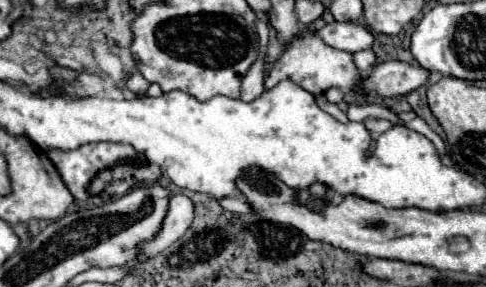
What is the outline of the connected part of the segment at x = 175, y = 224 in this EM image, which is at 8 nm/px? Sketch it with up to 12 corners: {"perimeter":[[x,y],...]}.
{"perimeter":[[173,195],[163,229],[143,245],[143,257],[157,255],[191,227],[195,203]]}

